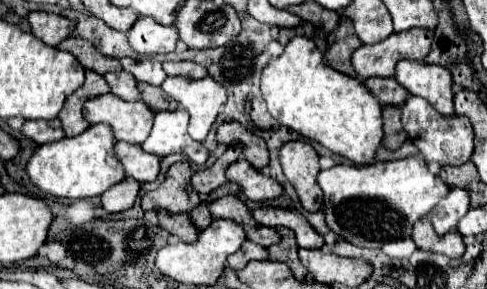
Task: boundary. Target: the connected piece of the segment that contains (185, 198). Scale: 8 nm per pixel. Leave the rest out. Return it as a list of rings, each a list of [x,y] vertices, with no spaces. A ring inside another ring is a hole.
[[[182,160],[170,166],[166,180],[154,190],[144,194],[142,208],[144,210],[168,210],[168,212],[190,212],[202,200],[200,194],[190,188],[192,166],[190,162]]]

